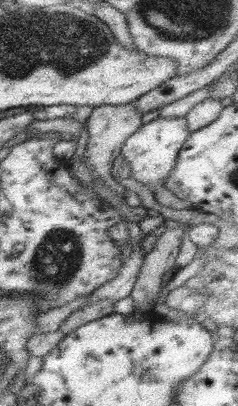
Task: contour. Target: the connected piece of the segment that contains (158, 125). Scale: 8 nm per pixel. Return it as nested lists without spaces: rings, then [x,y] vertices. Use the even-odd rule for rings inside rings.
[[[158,117],[147,124],[143,123],[127,138],[122,146],[121,156],[125,157],[130,164],[135,180],[142,182],[149,188],[157,189],[164,186],[164,182],[169,178],[169,173],[177,162],[178,152],[189,135],[188,120],[185,117]]]

